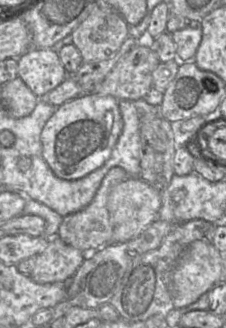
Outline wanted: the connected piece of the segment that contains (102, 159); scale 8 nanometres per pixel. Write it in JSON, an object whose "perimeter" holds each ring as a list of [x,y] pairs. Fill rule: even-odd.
{"perimeter":[[[83,93],[58,106],[41,132],[43,158],[53,173],[64,180],[77,180],[101,167],[110,157],[123,128],[119,101],[113,96]]]}

